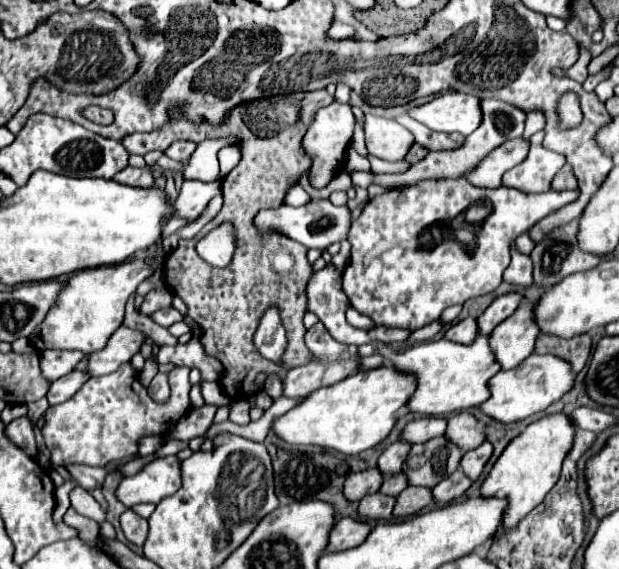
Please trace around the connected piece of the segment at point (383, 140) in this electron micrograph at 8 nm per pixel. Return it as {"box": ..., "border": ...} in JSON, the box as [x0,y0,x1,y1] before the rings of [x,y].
{"box":[366,116,414,162],"border":[[[366,116],[366,148],[372,156],[388,162],[404,160],[414,144],[414,136],[396,120]]]}

